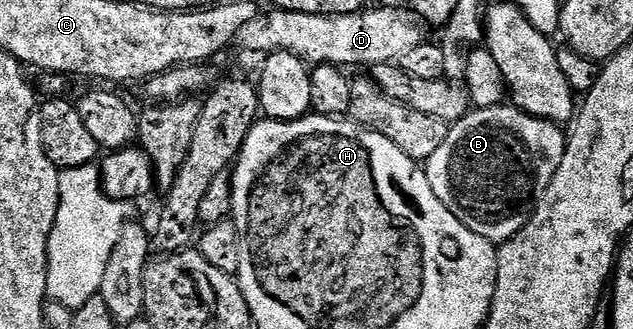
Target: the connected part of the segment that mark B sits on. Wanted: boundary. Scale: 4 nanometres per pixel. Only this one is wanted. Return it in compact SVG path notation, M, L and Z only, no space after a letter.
M502 105L500 107L479 107L470 110L469 114L464 115L458 123L450 126L447 137L443 141L443 145L439 145L439 149L435 149L435 153L431 153L431 157L427 160L423 167L423 174L426 183L429 184L431 193L439 200L442 207L453 215L464 227L468 227L478 232L484 239L492 240L494 238L493 231L489 227L497 227L504 219L509 219L513 215L513 211L509 207L517 207L521 203L521 195L528 193L532 187L536 189L544 188L559 169L559 165L563 161L563 153L565 152L565 136L566 132L562 130L558 124L552 123L550 119L537 119L534 115L529 115L526 111L520 111L519 108L512 105Z

